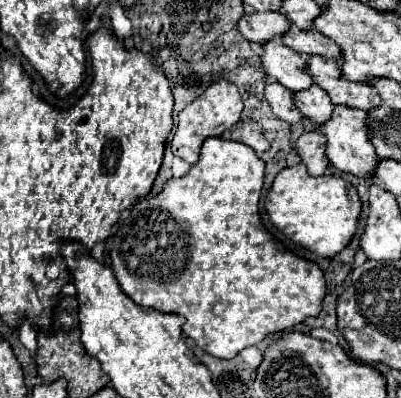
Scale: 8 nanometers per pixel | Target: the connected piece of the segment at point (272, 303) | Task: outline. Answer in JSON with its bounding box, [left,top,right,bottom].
[111,137,327,359]

